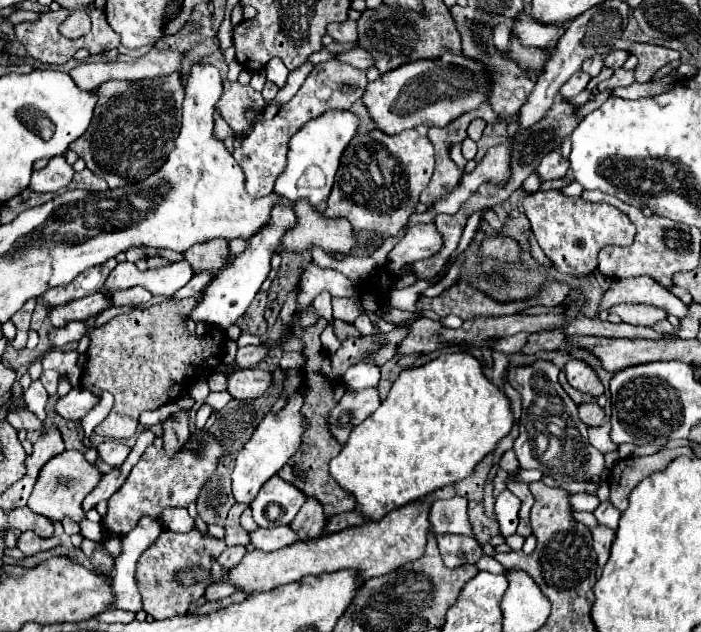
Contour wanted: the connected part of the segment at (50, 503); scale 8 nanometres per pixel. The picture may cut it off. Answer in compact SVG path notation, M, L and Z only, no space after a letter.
M66 450L58 454L54 460L50 460L46 468L42 468L42 476L38 476L38 484L34 486L34 492L28 498L28 508L36 514L50 518L52 522L62 522L64 518L70 518L76 524L80 524L86 518L82 510L82 500L86 494L94 490L100 478L102 472L98 470L98 466L90 464L82 452Z

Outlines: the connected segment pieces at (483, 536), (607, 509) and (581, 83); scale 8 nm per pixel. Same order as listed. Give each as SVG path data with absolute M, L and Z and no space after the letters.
M468 502L468 520L474 530L474 538L480 546L488 544L490 538L500 534L498 520L484 514L484 506L480 502Z
M606 500L606 502L600 502L600 504L598 504L598 508L596 508L592 514L596 516L596 520L598 520L600 524L604 524L604 526L608 526L608 528L612 528L612 530L616 530L616 528L618 528L620 510L618 510L618 508L614 508L608 500Z
M580 70L580 72L576 72L576 74L560 88L560 94L562 94L562 96L576 96L578 92L582 92L582 90L586 88L586 84L588 84L590 80L592 80L592 78L590 78L586 72Z

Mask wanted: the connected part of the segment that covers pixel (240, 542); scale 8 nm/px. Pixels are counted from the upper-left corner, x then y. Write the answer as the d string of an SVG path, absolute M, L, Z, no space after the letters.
M234 504L232 510L228 512L228 518L226 518L226 524L224 524L226 544L228 544L228 546L248 546L248 544L250 544L248 532L242 530L242 526L240 526L240 514L242 514L246 508L248 508L248 506L244 506L244 504Z

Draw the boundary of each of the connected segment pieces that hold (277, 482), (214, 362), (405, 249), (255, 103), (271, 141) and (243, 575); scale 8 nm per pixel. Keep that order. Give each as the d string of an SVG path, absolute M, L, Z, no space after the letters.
M272 476L260 488L250 508L260 528L272 528L272 526L290 524L304 502L306 502L306 496L302 496L298 488L280 480L280 476Z
M196 298L168 300L148 308L134 308L118 314L90 334L88 360L82 370L80 386L100 396L104 390L114 394L112 412L94 428L104 438L132 438L138 430L142 410L156 410L174 402L198 374L212 372L226 354L226 332L212 328L212 336L196 336L186 330L184 318L196 306Z
M414 224L406 230L406 236L390 250L388 270L402 274L408 262L424 260L442 250L442 234L434 224Z
M224 82L224 94L216 104L222 118L238 136L246 134L252 126L252 120L246 116L246 112L264 112L264 106L266 102L262 100L260 92L252 90L250 86L240 86L238 82Z
M328 60L318 66L314 66L314 72L306 78L298 94L288 102L282 104L280 112L262 124L256 124L254 130L242 140L240 148L234 150L234 158L238 160L240 168L246 174L246 190L254 198L262 198L272 194L276 178L284 172L286 168L286 152L288 152L288 142L290 138L312 118L322 116L328 110L348 110L356 100L362 98L366 90L366 72L358 70L350 64L344 64L340 60Z
M410 502L396 510L390 510L380 522L364 522L358 528L346 528L346 532L338 532L338 536L322 536L310 542L294 542L286 548L274 552L248 552L242 562L226 572L226 578L244 592L268 592L276 586L296 582L308 574L334 572L342 568L354 568L362 572L362 578L382 576L392 572L408 562L414 562L422 556L426 546L426 536L432 530L430 520L430 504L428 502Z

